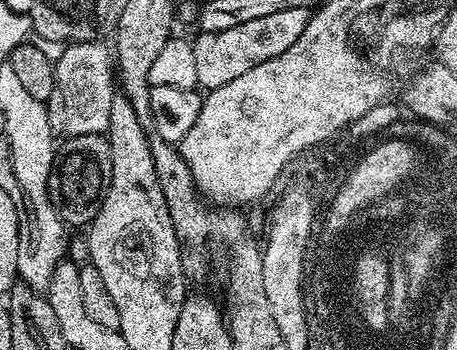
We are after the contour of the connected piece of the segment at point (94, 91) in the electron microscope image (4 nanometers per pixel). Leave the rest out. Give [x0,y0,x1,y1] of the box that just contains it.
[54,41,115,136]

